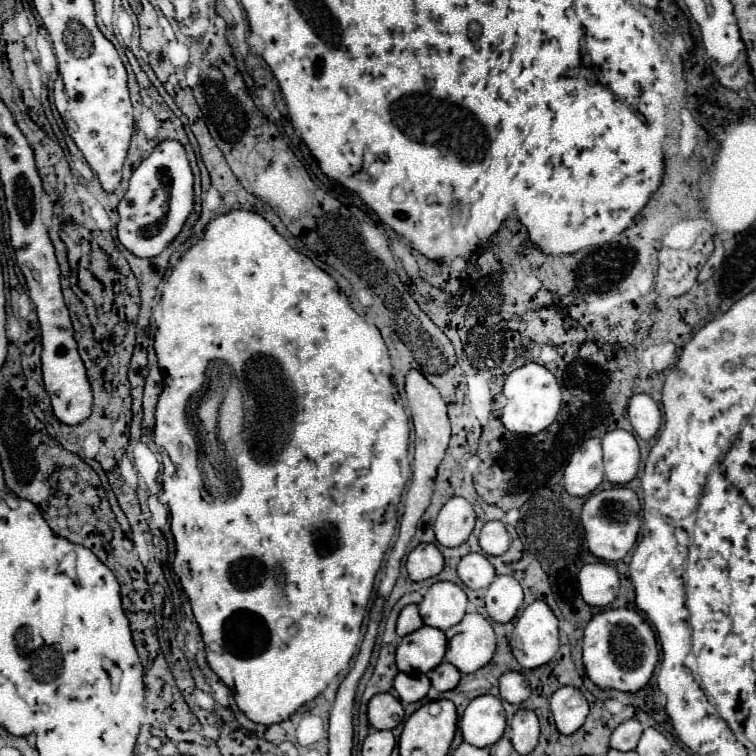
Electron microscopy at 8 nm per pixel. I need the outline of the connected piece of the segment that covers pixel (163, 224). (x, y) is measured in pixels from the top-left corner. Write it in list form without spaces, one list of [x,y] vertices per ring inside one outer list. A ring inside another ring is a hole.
[[[175,140],[161,142],[133,172],[129,188],[117,206],[117,238],[139,258],[157,256],[183,228],[193,208],[193,174],[183,146]]]

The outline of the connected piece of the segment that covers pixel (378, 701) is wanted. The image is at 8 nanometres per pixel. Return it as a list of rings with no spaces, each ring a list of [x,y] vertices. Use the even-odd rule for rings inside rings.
[[[391,692],[377,694],[369,700],[367,716],[369,716],[369,724],[373,728],[391,730],[403,720],[403,706],[401,706],[399,698],[393,696]]]

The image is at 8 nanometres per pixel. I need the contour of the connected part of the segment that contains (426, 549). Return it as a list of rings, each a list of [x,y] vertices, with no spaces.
[[[421,544],[407,554],[407,572],[415,582],[437,576],[443,570],[443,556],[435,544]]]

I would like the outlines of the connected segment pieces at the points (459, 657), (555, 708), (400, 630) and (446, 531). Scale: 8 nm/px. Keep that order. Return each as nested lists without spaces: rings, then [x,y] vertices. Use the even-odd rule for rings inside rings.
[[[469,612],[465,618],[445,632],[449,646],[445,660],[451,662],[461,674],[471,674],[495,654],[495,632],[479,612]]]
[[[561,686],[551,696],[551,712],[561,734],[573,734],[585,724],[589,712],[585,696],[573,686]]]
[[[405,606],[403,610],[401,610],[401,614],[399,614],[399,618],[397,618],[397,636],[407,636],[407,634],[411,634],[411,632],[415,632],[417,628],[421,628],[423,626],[423,620],[421,620],[421,616],[419,616],[419,610],[417,610],[417,606]]]
[[[453,496],[441,508],[435,520],[435,538],[443,546],[461,546],[475,526],[475,512],[473,506],[461,498]]]

